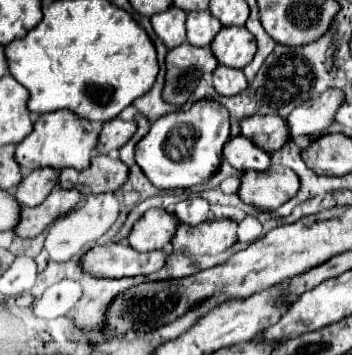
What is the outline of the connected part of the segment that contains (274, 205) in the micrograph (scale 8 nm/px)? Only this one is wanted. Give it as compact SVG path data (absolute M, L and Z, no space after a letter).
M271 164L263 172L247 170L241 176L239 196L259 210L277 210L299 192L299 176L291 168Z

